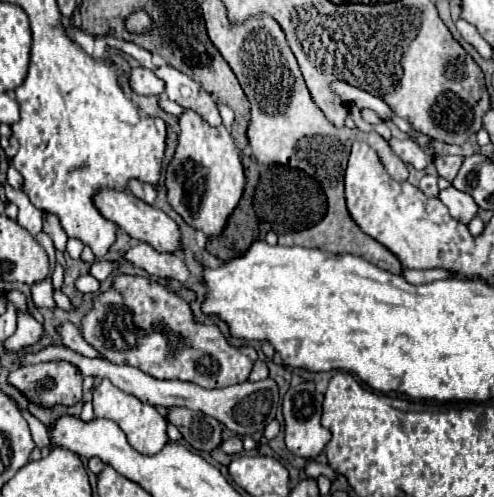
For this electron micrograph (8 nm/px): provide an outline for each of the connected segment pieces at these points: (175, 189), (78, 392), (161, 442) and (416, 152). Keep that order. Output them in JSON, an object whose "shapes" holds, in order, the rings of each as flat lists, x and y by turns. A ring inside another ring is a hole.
{"shapes":[[[184,111,180,117,178,147,172,163,166,169,168,201,176,213,206,237,216,237,226,227,230,213,236,209,244,191,244,169,230,131,220,125,208,125,194,111]],[[48,361,48,363,38,363,38,365,26,365,10,371,8,383,14,385,24,397,28,397,32,403,52,409,56,405,74,405,82,401,82,373,74,369,68,361]],[[102,379,102,383,94,389,94,415,98,419,114,421,126,433,128,443,142,455,154,455,168,443,166,419,152,405,140,403,134,395,128,395,128,393,120,391,118,387,114,387,106,379]],[[392,137,388,143,390,143,392,151,404,163,414,165,414,169,424,169,428,163,432,163,432,157,428,157,412,139,396,139,396,137]]]}

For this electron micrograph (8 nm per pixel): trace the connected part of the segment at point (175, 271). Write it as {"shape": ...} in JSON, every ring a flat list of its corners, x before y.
{"shape":[[138,243,136,247,130,247,124,253,124,259,132,263,134,267,140,267,146,273,156,275,156,277,172,277,180,283,186,283,190,279,188,267,184,265,180,255,176,257,170,253,160,253,148,243]]}

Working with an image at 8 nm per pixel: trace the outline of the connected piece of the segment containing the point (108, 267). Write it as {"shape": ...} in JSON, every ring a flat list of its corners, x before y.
{"shape":[[94,261,92,267,90,267,90,275,96,277,98,281,104,281,108,279,108,275,116,269,116,263,110,263,110,261]]}

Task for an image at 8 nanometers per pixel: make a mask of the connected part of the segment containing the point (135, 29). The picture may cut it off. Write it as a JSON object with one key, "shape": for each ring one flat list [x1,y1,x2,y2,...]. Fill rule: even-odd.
{"shape":[[138,11,138,13,132,13,128,19,126,19,126,29,132,31,132,33,146,33,150,29,152,21,150,17,144,13,144,11]]}

